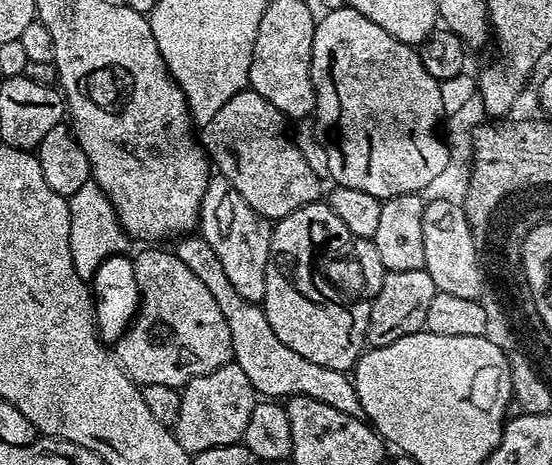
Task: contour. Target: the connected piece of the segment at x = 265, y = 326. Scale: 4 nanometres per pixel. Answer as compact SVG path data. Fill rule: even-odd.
M188 234L181 237L176 244L175 254L209 289L210 296L218 304L222 316L227 319L227 327L230 328L231 334L233 363L242 368L251 386L261 397L282 400L294 395L310 396L311 399L320 400L332 408L337 408L340 412L346 412L347 415L364 418L364 409L362 402L358 400L353 379L345 371L311 363L310 360L303 359L298 352L287 348L286 344L282 344L282 340L274 335L273 328L266 320L263 307L244 300L235 291L226 277L226 272L223 271L222 264L219 263L218 256L214 253L214 248L211 248L204 237Z

